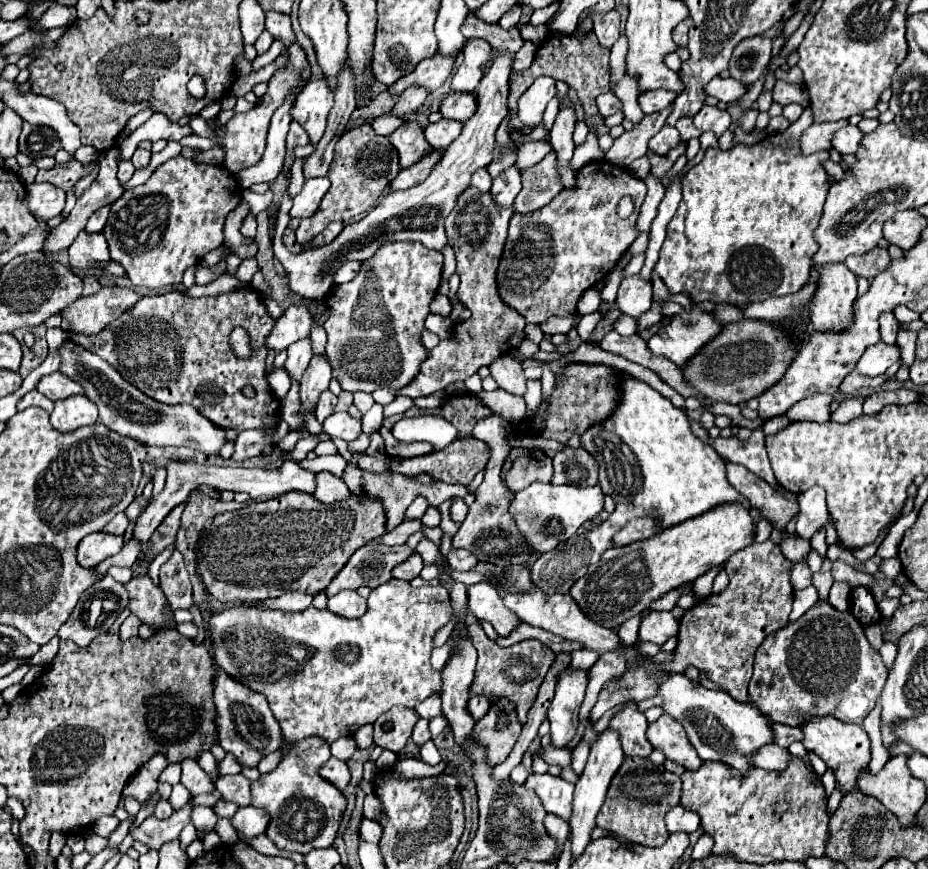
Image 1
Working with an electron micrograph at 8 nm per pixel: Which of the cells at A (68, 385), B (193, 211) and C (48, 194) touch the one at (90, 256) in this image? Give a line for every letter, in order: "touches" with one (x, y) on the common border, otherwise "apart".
A: apart
B: touches (107, 245)
C: apart

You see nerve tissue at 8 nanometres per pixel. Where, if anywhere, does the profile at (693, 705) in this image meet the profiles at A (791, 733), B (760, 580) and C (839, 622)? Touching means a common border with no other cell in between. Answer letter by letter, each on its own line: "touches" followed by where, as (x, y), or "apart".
A: touches (773, 732)
B: touches (733, 696)
C: touches (761, 710)

